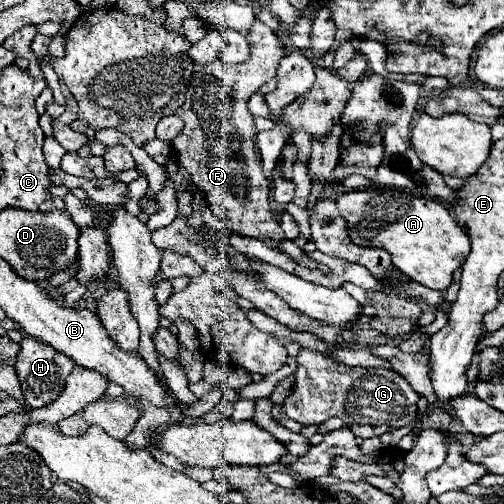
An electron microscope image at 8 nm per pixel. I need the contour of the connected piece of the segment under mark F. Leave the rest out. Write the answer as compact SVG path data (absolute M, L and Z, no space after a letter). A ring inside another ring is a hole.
M255 22L251 28L249 44L251 58L247 62L223 64L217 58L193 72L185 102L175 110L185 126L175 136L173 150L223 226L257 238L275 250L275 240L285 240L285 234L269 206L269 180L261 172L261 156L255 140L257 130L247 110L247 100L263 84L273 80L279 60L285 56L285 46L263 22Z

